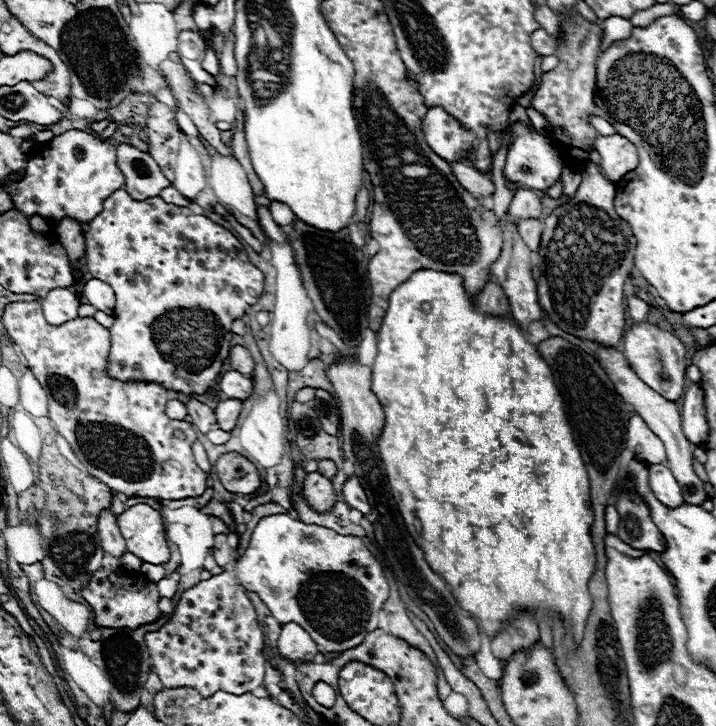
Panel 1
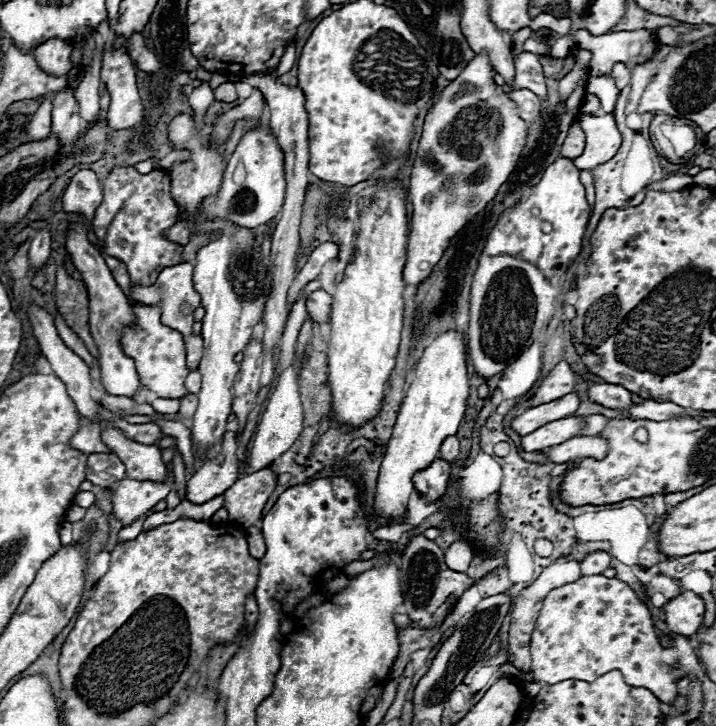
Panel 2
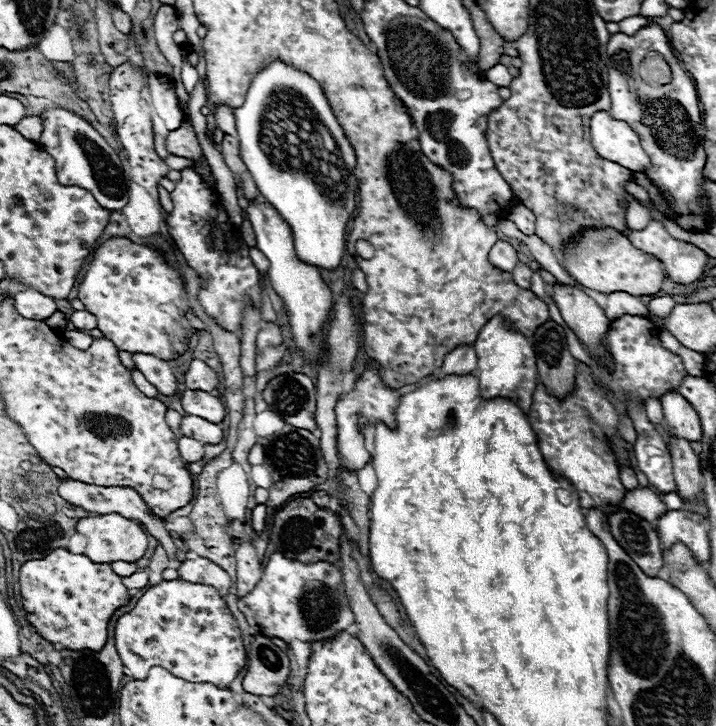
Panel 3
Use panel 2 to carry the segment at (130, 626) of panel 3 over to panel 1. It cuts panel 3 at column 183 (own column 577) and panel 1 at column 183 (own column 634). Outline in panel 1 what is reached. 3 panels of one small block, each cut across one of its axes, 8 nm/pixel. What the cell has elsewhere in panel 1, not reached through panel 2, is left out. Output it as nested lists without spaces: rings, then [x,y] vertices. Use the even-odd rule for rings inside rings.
[[[228,572],[212,576],[210,580],[202,580],[190,590],[182,592],[170,622],[164,624],[158,632],[148,632],[144,640],[148,644],[152,670],[158,674],[158,678],[162,680],[166,688],[190,686],[190,688],[196,688],[204,698],[208,698],[216,690],[252,692],[264,682],[264,662],[266,660],[262,654],[262,648],[264,648],[262,628],[258,624],[252,602],[246,598],[244,588],[236,584],[236,580]],[[232,612],[236,614],[236,618],[230,618]]]

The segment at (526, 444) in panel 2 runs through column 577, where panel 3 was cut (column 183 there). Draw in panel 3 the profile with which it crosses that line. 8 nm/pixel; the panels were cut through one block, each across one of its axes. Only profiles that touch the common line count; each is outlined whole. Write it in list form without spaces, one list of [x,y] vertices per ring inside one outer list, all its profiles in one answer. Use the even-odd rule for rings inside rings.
[[[184,416],[180,422],[180,430],[184,436],[200,440],[202,444],[218,444],[222,442],[222,428],[212,424],[200,416]]]

